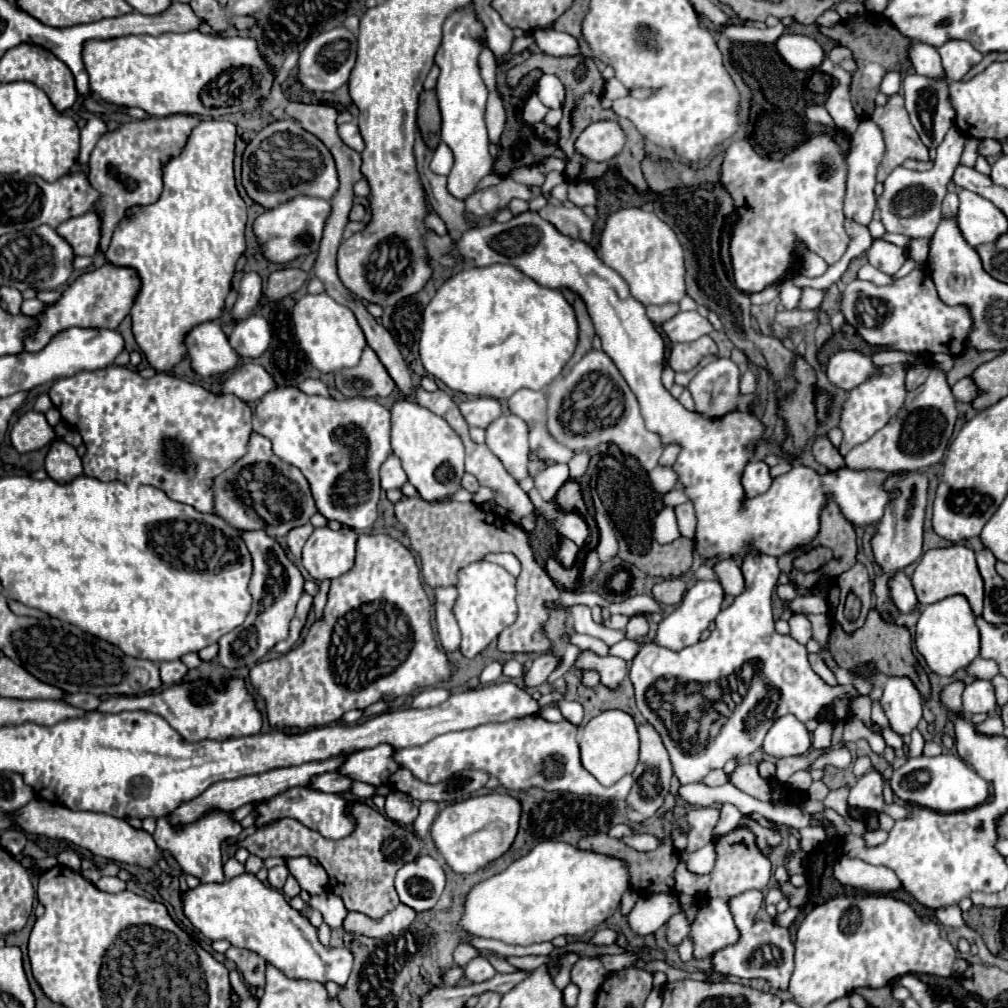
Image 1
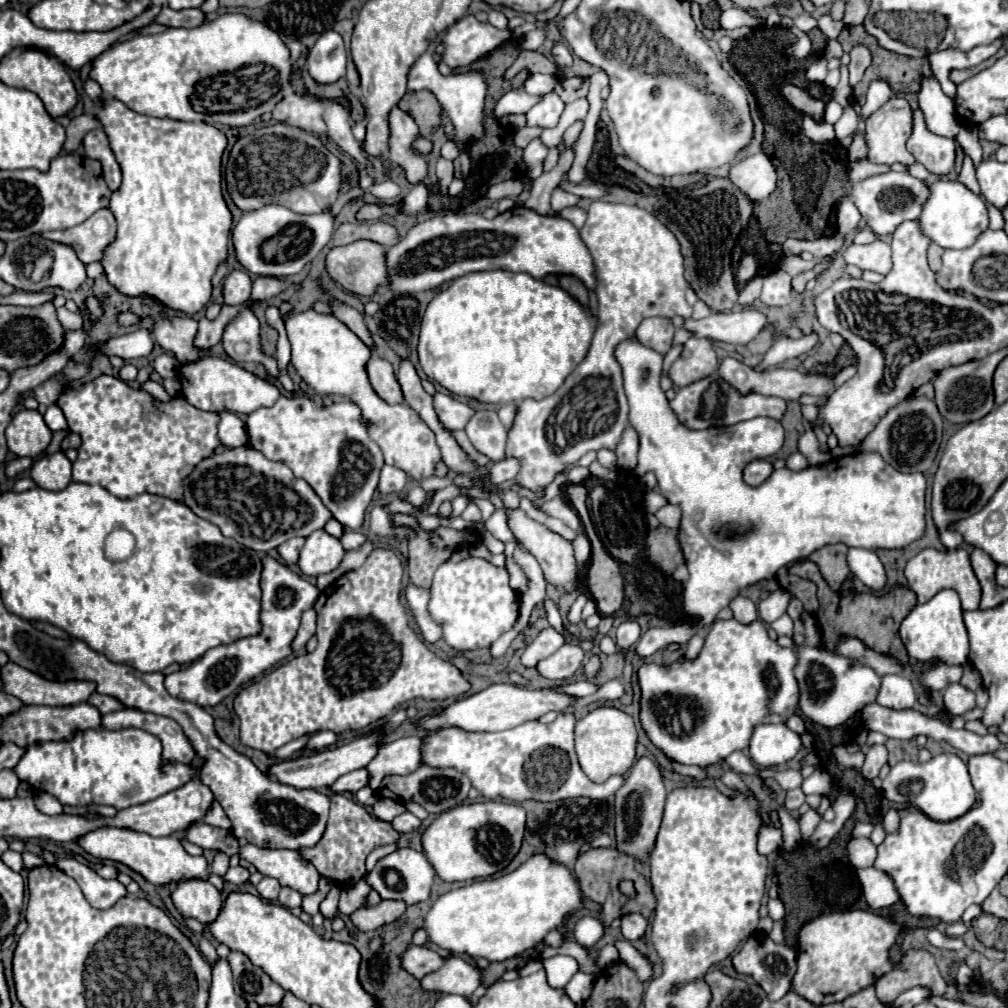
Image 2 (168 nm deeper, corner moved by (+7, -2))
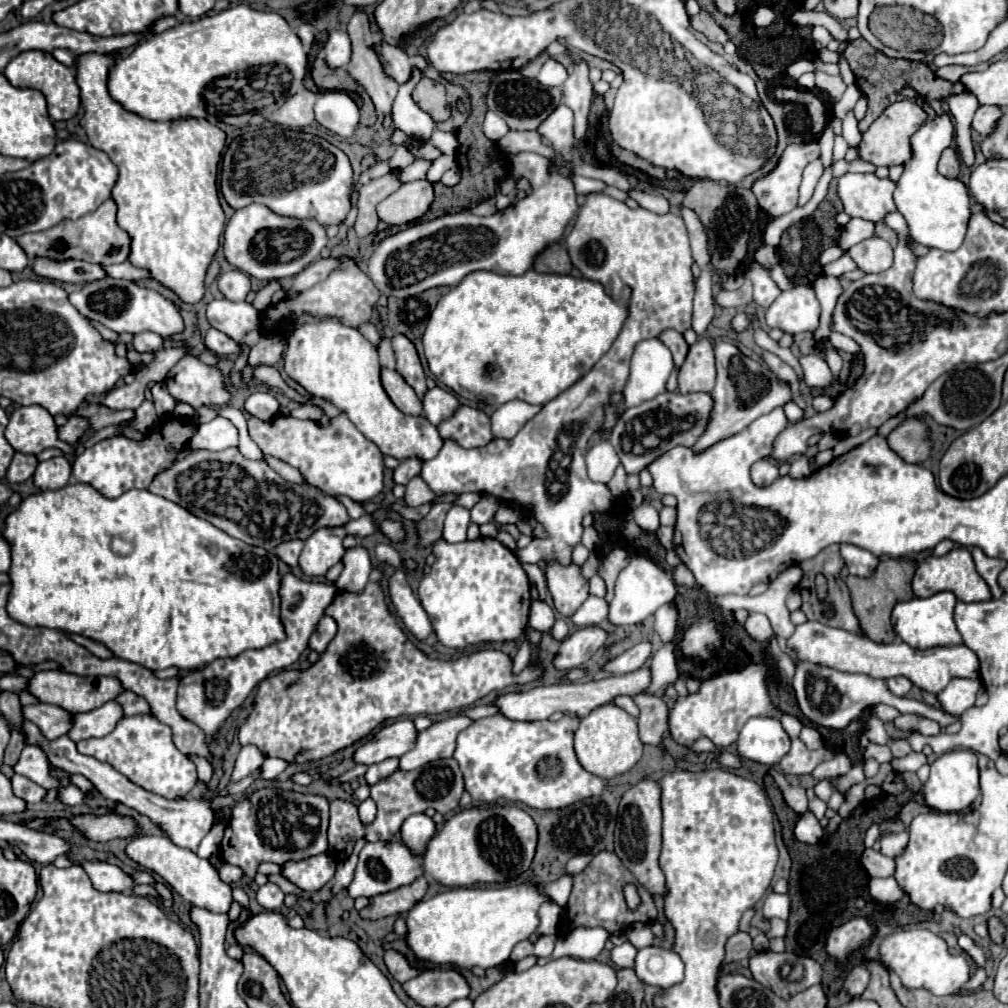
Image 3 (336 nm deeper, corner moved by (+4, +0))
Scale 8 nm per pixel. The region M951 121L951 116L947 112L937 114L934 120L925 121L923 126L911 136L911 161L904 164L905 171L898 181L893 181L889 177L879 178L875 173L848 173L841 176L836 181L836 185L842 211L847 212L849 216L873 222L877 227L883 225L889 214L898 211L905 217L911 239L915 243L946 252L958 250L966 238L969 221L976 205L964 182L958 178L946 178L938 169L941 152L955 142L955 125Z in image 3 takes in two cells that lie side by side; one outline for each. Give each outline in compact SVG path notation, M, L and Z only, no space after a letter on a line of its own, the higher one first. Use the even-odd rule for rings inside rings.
M947 112L937 114L934 120L925 121L923 126L911 136L911 161L904 164L905 171L896 181L897 187L893 193L897 211L905 217L911 239L917 244L928 246L929 249L939 249L946 252L958 250L963 244L971 215L976 208L974 199L972 199L964 182L958 178L946 178L938 169L941 152L945 148L951 147L952 143L955 142L955 125L951 121L951 116Z
M848 173L836 181L842 211L863 218L877 227L885 218L897 212L893 193L897 183L891 178L879 178L875 173Z

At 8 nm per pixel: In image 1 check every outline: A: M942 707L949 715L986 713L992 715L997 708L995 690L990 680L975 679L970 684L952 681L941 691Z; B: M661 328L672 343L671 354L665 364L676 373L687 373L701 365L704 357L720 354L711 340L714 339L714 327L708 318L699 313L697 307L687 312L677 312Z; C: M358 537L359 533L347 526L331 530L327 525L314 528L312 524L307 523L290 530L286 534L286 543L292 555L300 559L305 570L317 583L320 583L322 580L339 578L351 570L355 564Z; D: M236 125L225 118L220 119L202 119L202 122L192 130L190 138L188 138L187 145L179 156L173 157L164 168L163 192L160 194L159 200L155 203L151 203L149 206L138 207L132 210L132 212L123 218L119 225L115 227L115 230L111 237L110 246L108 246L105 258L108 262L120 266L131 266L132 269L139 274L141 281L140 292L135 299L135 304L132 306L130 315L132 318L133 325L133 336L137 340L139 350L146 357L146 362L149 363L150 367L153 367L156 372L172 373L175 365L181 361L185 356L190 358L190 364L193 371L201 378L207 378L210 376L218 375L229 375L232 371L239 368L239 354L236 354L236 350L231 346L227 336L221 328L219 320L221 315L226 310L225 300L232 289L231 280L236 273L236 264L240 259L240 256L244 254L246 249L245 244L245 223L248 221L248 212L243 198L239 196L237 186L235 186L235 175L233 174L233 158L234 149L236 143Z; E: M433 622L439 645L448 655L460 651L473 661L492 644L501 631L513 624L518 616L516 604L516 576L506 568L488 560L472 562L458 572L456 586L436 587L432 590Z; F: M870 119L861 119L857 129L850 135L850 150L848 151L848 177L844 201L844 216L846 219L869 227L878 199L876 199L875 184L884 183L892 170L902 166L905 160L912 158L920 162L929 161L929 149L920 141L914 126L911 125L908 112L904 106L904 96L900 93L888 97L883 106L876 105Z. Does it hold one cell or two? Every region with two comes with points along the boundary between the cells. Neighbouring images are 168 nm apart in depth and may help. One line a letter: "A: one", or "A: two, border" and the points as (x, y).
A: two, border (966, 686), (961, 694), (962, 712)
B: two, border (712, 335), (706, 334), (692, 341), (672, 343)
C: two, border (314, 528), (301, 548), (301, 559)
D: two, border (218, 322), (216, 320), (200, 322), (186, 334), (183, 342), (186, 346), (187, 355)
E: two, border (456, 586), (456, 598), (451, 611), (458, 623), (461, 634), (460, 650)
F: two, border (869, 119), (882, 132), (886, 146), (886, 152), (877, 166), (876, 182)

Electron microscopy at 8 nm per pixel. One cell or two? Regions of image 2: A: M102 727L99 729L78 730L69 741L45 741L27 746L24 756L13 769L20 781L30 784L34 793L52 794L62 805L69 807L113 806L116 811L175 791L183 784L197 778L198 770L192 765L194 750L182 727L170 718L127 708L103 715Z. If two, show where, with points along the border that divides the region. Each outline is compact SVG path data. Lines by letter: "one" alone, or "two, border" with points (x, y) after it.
A: two, border (103, 727), (113, 730), (137, 727), (148, 731), (161, 743), (163, 760), (191, 764)

